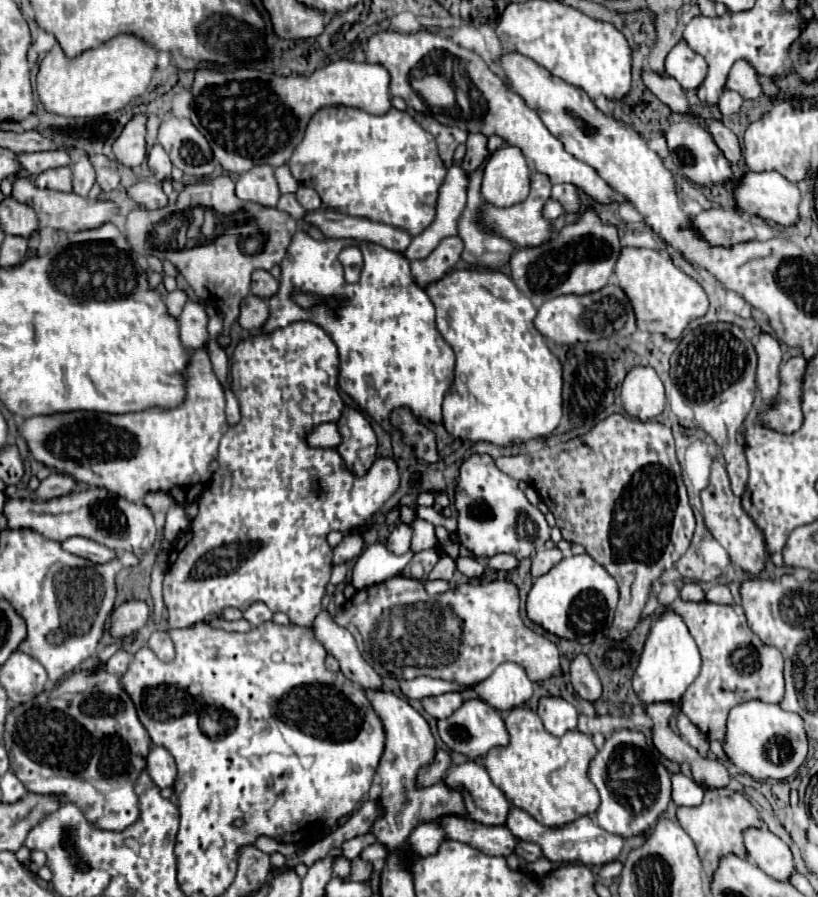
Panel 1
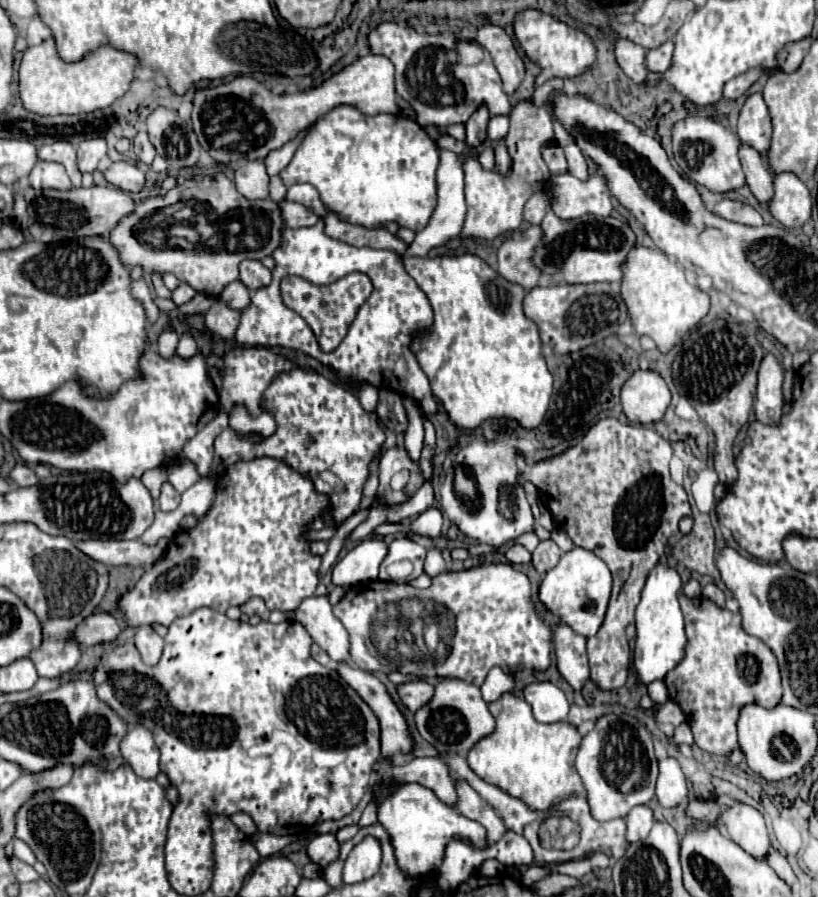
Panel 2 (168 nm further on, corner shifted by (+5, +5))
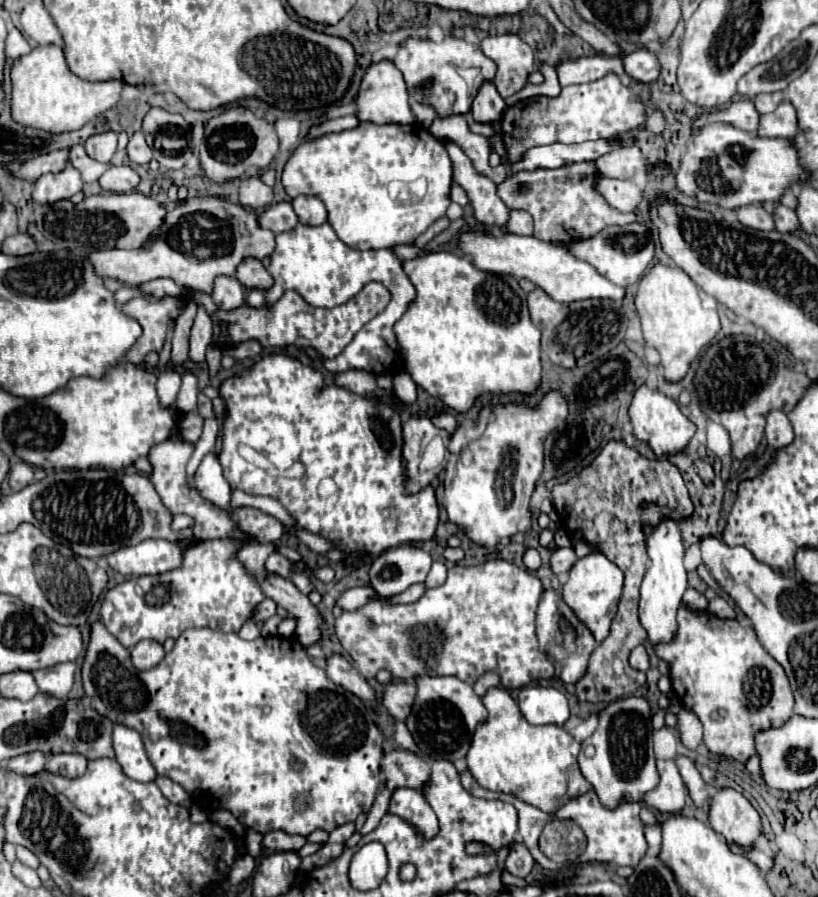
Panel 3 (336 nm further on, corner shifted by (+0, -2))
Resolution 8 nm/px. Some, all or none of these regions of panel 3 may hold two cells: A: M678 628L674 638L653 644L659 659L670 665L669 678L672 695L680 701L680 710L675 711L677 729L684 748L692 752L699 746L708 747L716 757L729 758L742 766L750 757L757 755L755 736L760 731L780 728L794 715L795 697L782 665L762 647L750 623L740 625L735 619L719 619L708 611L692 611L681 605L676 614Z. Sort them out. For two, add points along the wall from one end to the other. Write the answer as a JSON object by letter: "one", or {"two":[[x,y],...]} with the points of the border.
{"A":{"two":[[682,705],[684,704],[689,708],[699,719],[702,725],[703,744]]}}

